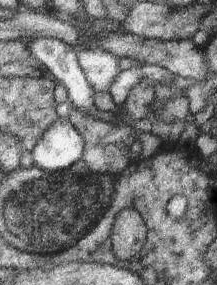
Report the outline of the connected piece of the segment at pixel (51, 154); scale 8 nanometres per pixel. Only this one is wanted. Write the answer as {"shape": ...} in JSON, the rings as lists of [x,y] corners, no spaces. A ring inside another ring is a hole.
{"shape":[[[56,120],[31,151],[34,163],[49,172],[61,172],[83,159],[87,141],[69,120]]]}

